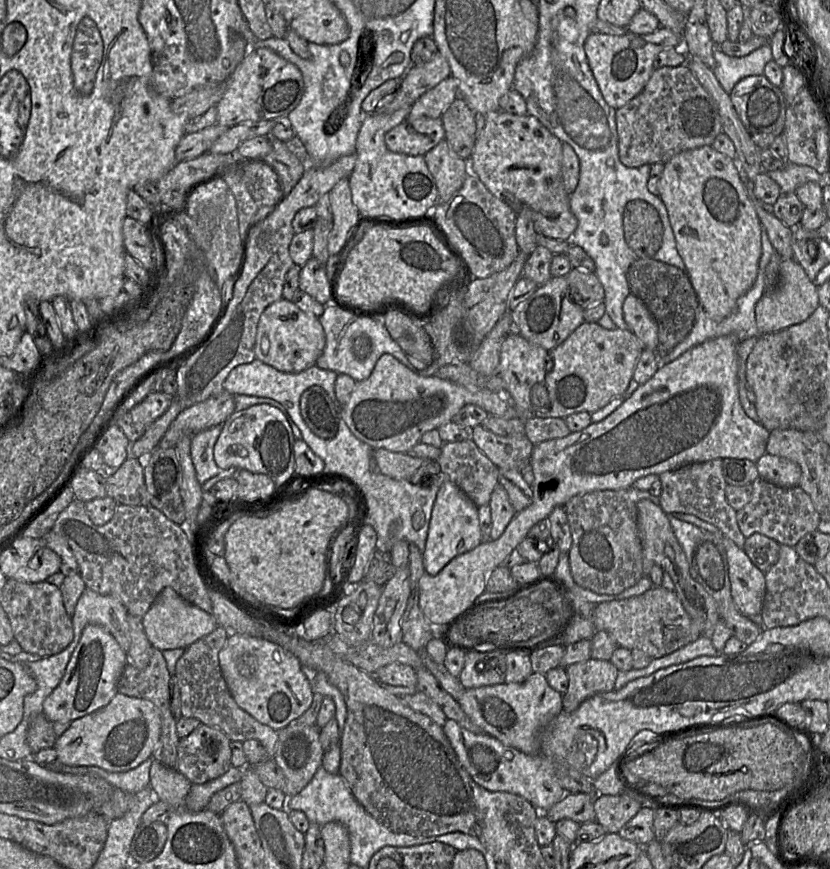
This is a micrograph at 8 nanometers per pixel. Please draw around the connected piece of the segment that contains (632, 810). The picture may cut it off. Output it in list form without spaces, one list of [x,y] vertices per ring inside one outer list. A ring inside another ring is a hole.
[[[597,795],[594,800],[595,821],[606,833],[617,833],[642,807],[639,801],[627,795]]]

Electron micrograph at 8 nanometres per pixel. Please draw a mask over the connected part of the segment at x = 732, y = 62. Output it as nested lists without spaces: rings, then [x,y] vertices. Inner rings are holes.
[[[715,44],[713,56],[715,59],[713,73],[727,94],[741,79],[763,75],[765,65],[773,58],[769,44],[743,57],[728,56]]]

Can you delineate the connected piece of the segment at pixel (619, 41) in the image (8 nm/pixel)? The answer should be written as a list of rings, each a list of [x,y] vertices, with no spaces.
[[[659,27],[650,34],[608,35],[590,33],[584,42],[584,51],[589,67],[606,103],[618,109],[637,96],[654,71],[654,60],[659,52],[667,48],[681,47],[681,35],[668,28]]]

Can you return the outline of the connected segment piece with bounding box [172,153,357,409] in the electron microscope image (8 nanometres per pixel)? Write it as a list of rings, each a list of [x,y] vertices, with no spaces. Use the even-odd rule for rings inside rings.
[[[356,153],[343,156],[323,168],[307,168],[292,191],[284,196],[274,211],[253,225],[244,243],[244,259],[240,273],[231,291],[225,316],[215,332],[186,354],[176,370],[177,391],[172,399],[179,399],[183,409],[220,394],[223,382],[238,365],[255,359],[254,344],[258,321],[262,312],[282,298],[287,272],[294,263],[289,255],[289,245],[295,235],[292,221],[301,209],[314,207],[318,200],[344,178],[348,178],[356,165]]]

